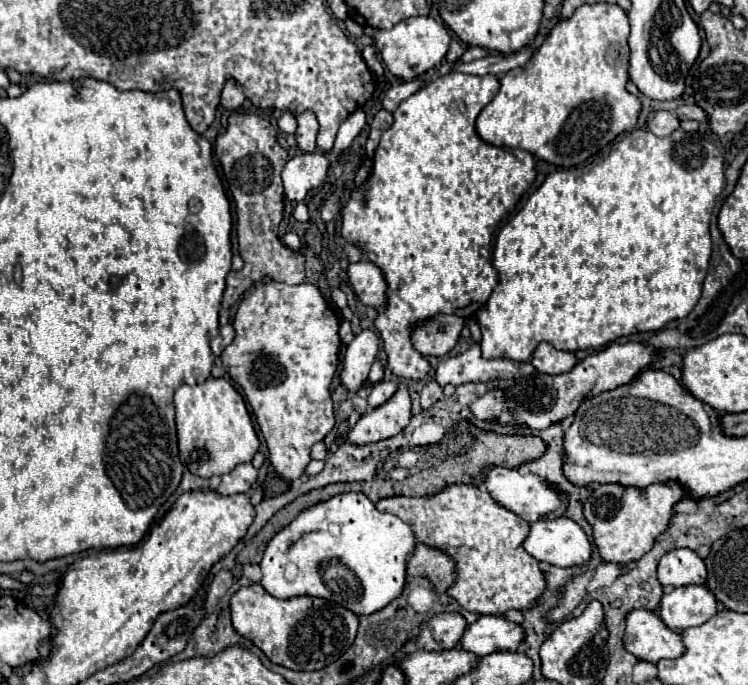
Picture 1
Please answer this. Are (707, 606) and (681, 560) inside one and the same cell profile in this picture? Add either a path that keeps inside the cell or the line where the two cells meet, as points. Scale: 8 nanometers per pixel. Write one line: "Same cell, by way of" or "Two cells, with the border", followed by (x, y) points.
Two cells, with the border (668, 589), (673, 587), (689, 585), (705, 585)

